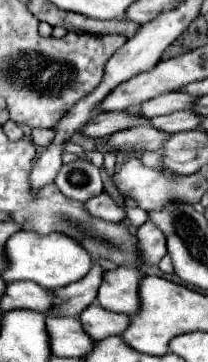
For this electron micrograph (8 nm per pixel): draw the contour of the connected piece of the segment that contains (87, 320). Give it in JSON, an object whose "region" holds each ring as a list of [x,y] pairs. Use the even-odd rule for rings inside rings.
{"region":[[[91,304],[89,308],[85,308],[79,314],[79,320],[81,320],[87,336],[93,338],[93,340],[103,340],[107,336],[115,336],[129,326],[129,316],[127,314],[109,312],[105,308],[97,306],[97,304]]]}

